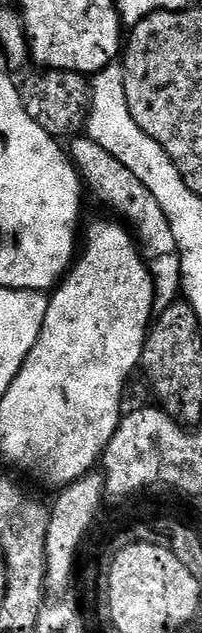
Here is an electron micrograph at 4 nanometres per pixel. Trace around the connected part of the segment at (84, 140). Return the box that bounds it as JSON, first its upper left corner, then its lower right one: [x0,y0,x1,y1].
[68,134,176,262]

